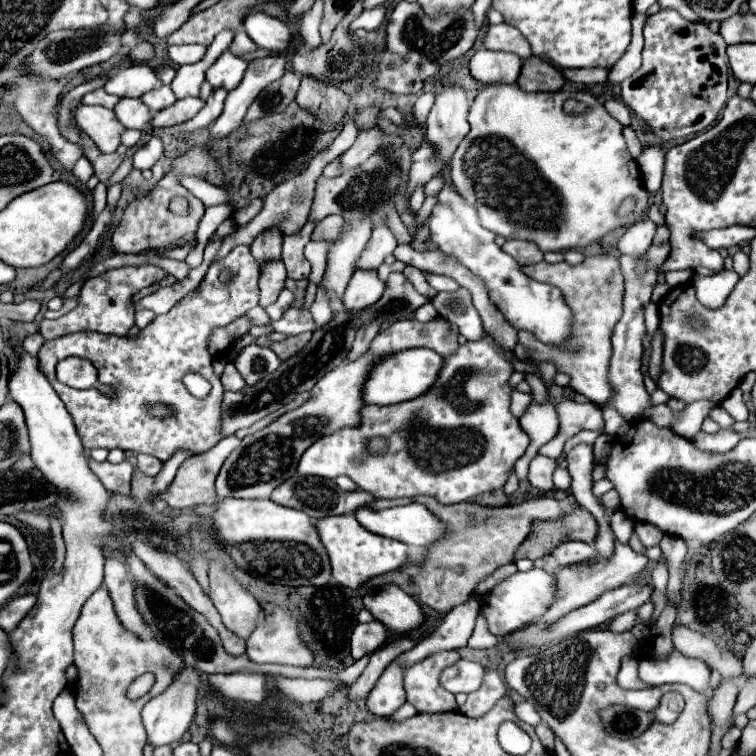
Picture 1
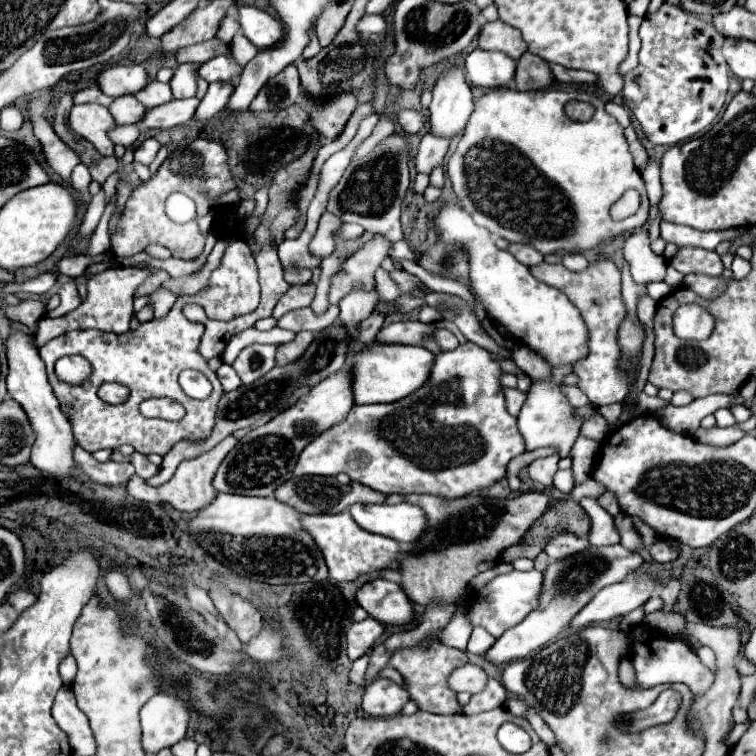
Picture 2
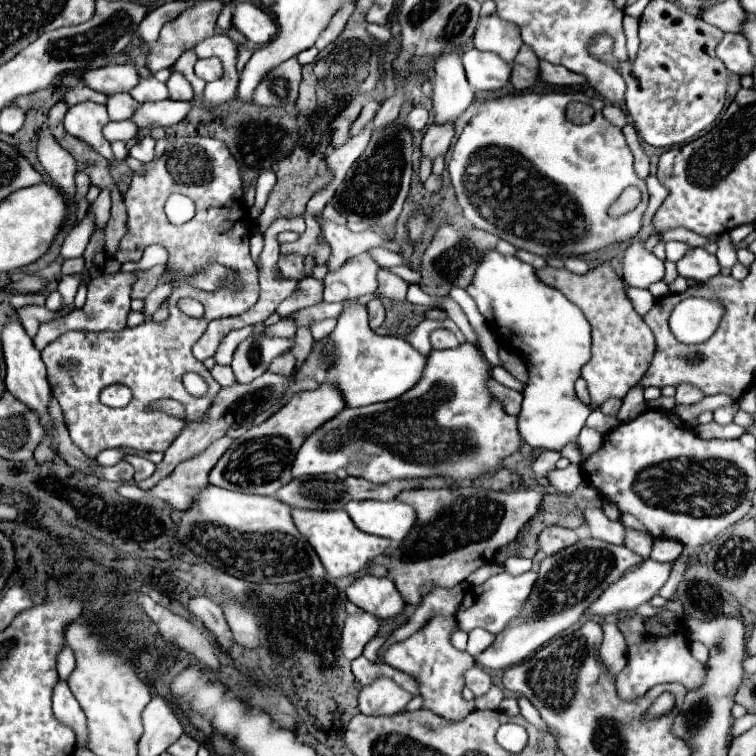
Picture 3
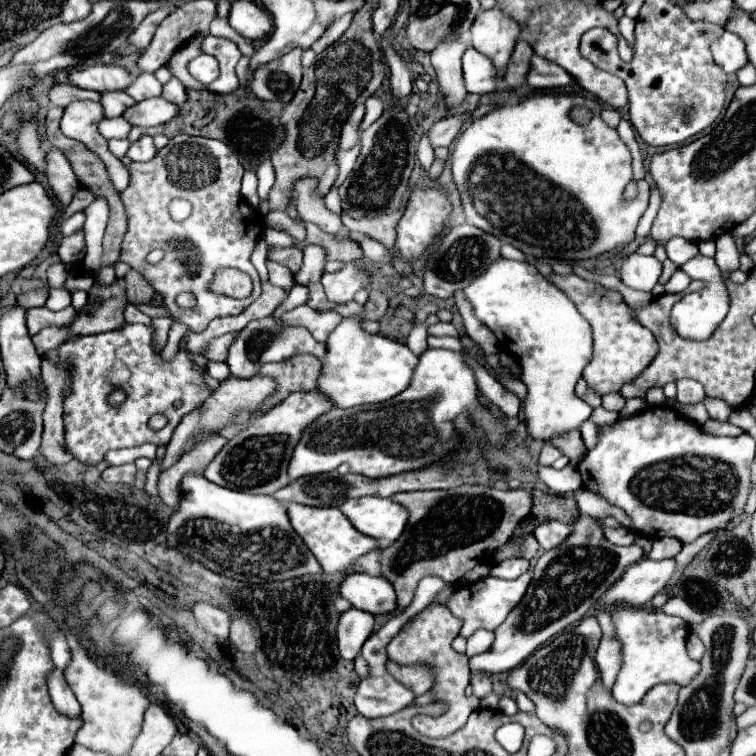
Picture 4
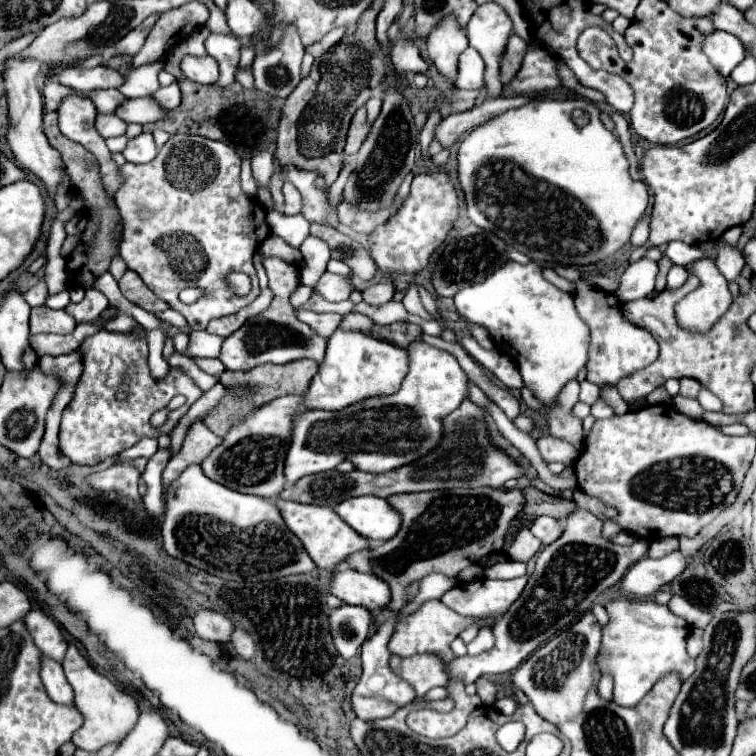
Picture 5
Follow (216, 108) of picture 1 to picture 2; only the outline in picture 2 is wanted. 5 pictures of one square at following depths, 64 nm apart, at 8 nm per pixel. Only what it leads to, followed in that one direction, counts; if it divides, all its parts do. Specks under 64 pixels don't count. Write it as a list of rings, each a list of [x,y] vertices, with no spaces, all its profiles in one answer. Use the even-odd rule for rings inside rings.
[[[232,80],[232,84],[228,82],[218,82],[218,84],[210,84],[206,96],[202,98],[200,106],[198,106],[198,120],[208,120],[214,114],[218,114],[226,104],[228,104],[228,96],[234,92],[234,84],[236,80]]]

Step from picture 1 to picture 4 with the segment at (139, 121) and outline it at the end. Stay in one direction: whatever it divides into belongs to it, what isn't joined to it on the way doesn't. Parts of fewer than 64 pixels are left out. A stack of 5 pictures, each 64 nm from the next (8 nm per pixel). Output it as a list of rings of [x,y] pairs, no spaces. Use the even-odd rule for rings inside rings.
[[[102,92],[100,104],[104,108],[104,116],[114,118],[114,116],[122,116],[122,112],[130,108],[134,100],[126,92]]]

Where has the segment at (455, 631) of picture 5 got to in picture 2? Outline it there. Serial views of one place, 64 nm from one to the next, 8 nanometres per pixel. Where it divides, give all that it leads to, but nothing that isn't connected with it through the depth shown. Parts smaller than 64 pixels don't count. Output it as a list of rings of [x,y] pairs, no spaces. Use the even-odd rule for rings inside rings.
[[[440,630],[426,636],[412,648],[394,650],[394,654],[390,658],[390,666],[396,668],[404,676],[408,694],[412,700],[418,702],[420,710],[426,710],[432,714],[464,714],[464,706],[458,702],[458,694],[452,692],[452,688],[448,688],[448,676],[450,676],[452,668],[460,668],[460,664],[468,664],[470,660],[463,651],[440,644],[438,634],[440,634]]]

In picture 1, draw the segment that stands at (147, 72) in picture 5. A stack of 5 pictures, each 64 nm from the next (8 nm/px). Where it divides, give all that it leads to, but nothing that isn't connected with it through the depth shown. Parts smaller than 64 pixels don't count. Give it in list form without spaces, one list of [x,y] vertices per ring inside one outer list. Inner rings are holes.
[[[160,86],[160,88],[140,96],[140,100],[144,100],[144,104],[148,104],[148,108],[152,108],[152,112],[158,112],[166,106],[172,106],[176,102],[176,96],[170,86]]]

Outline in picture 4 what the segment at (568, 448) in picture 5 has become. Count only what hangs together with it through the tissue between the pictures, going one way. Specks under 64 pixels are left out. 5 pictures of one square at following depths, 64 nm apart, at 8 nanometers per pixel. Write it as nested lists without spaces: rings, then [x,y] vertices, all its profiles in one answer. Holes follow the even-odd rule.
[[[542,444],[542,450],[540,450],[540,458],[538,462],[544,464],[544,466],[552,466],[552,462],[556,462],[558,458],[562,458],[562,450],[558,450],[554,444]]]

